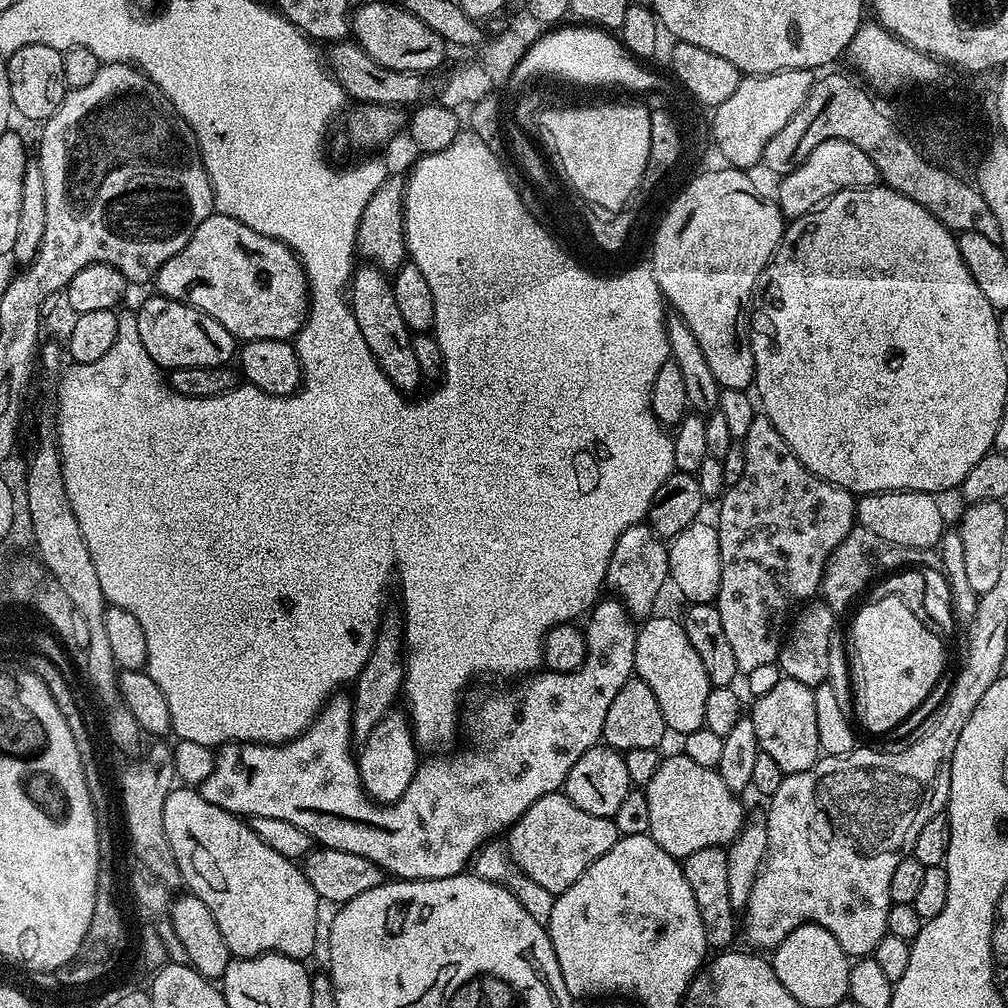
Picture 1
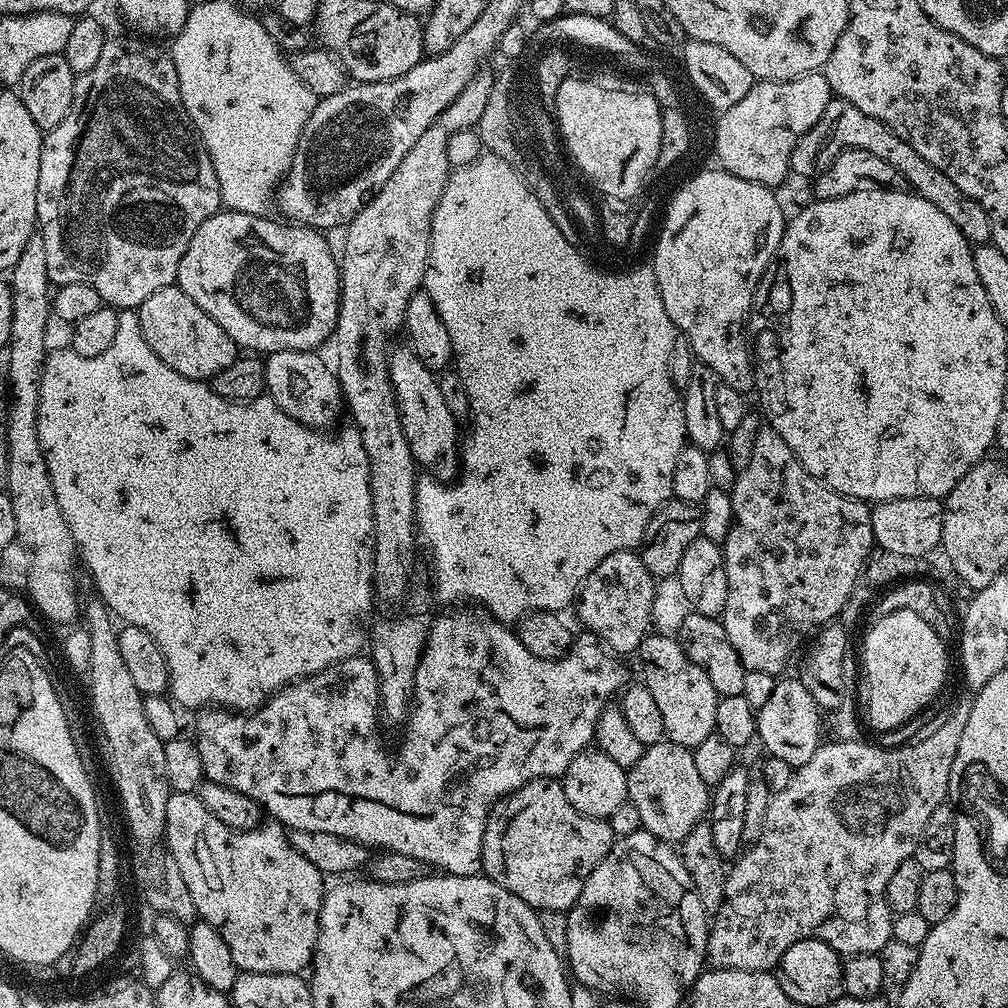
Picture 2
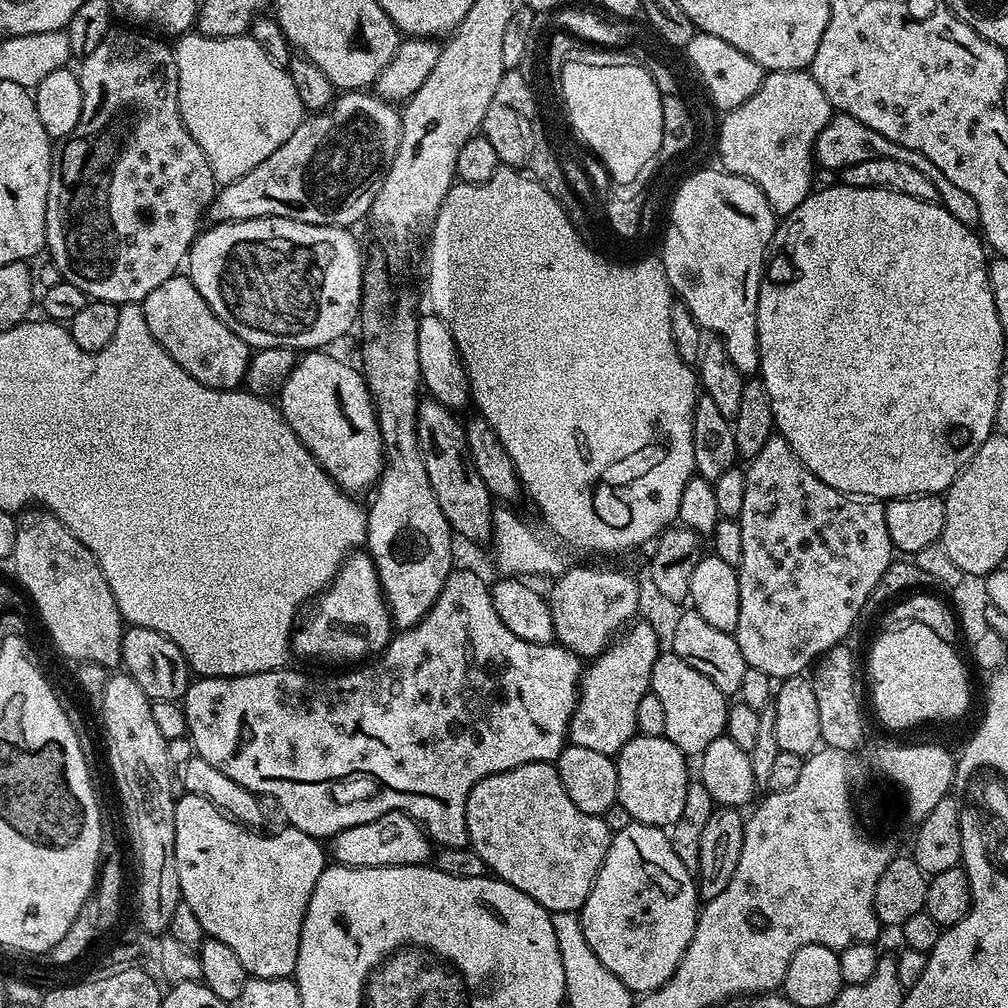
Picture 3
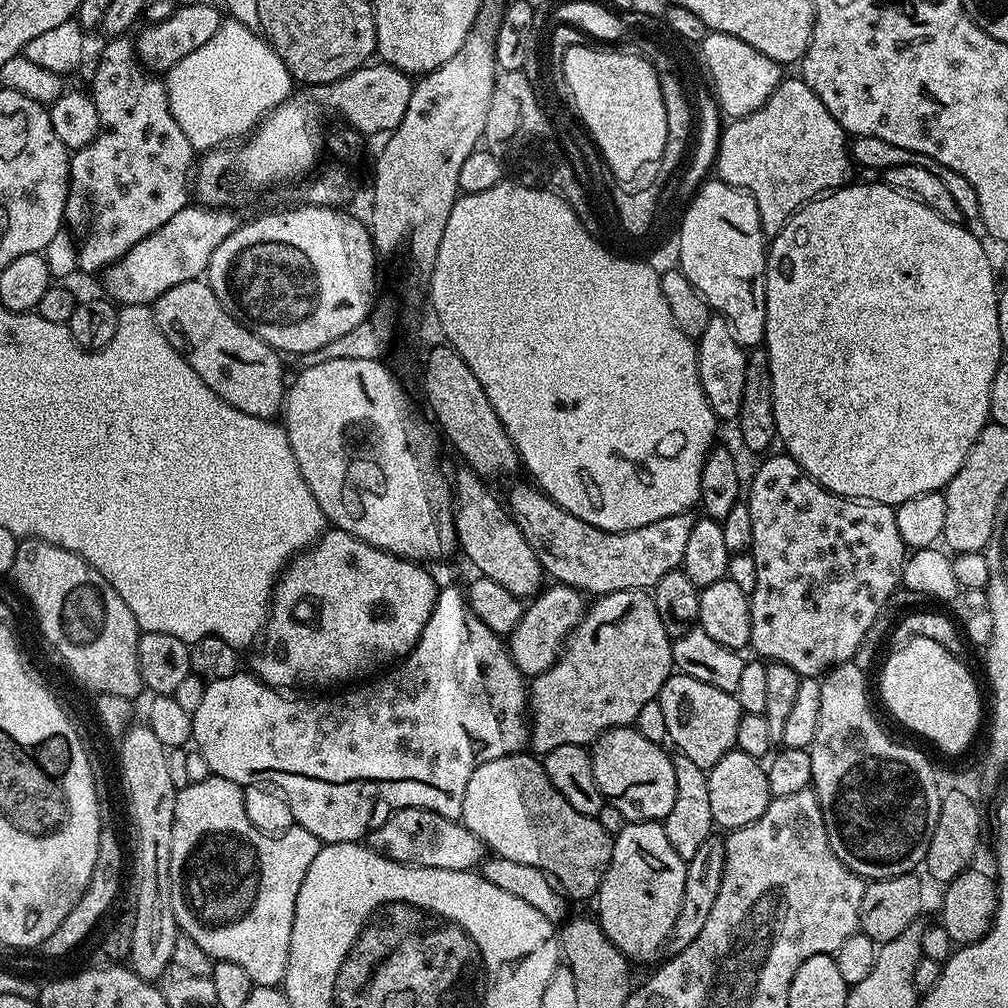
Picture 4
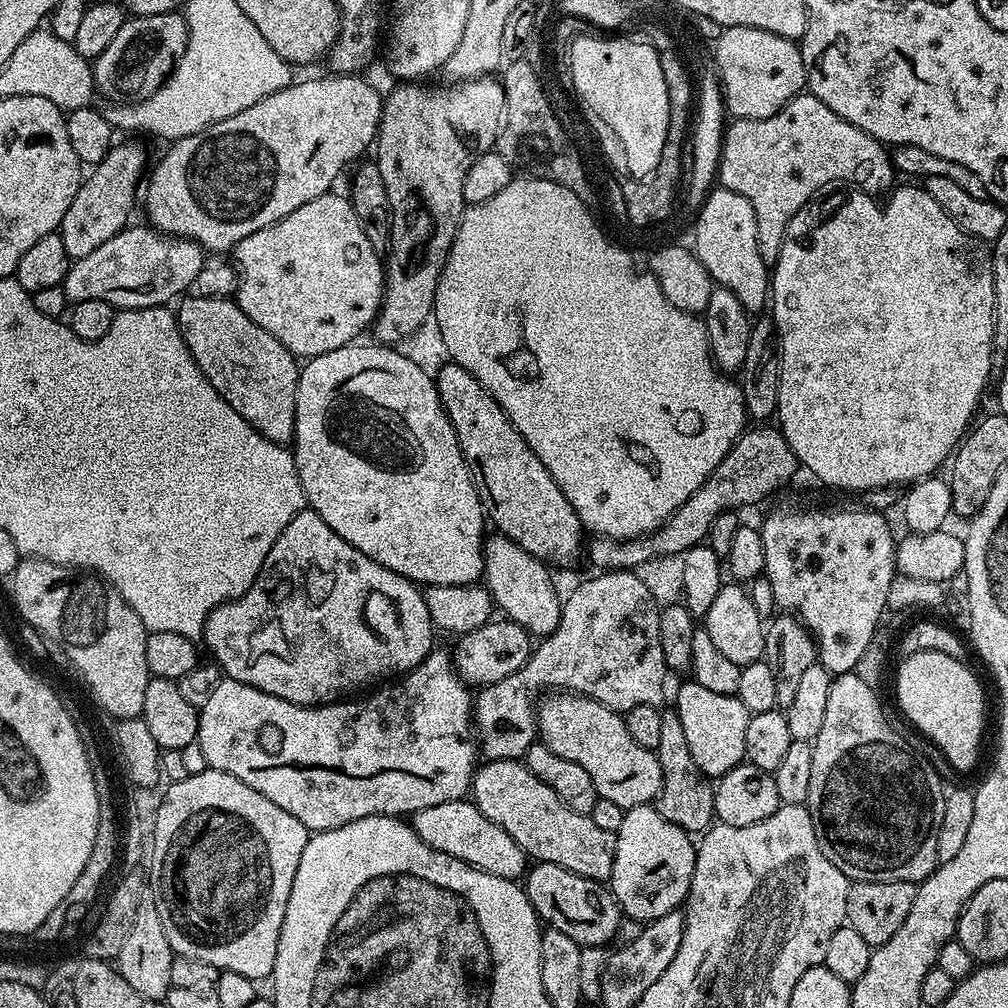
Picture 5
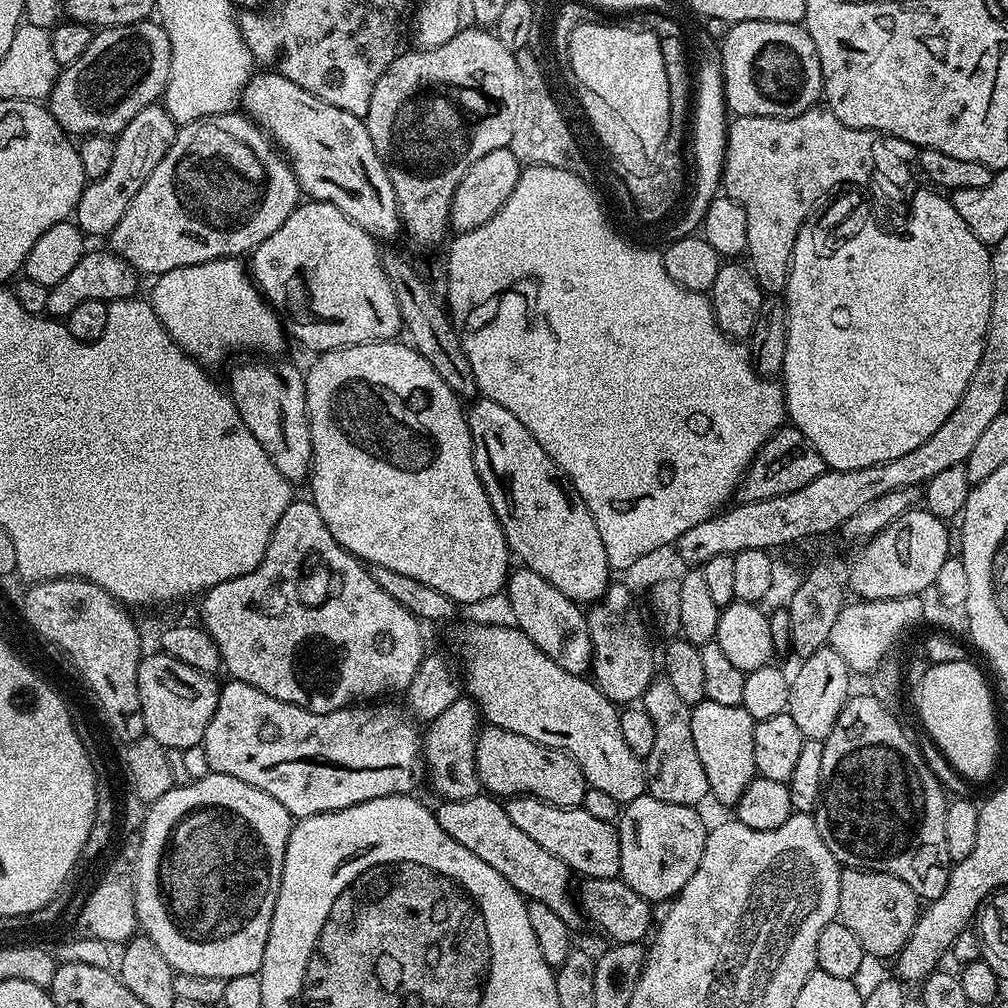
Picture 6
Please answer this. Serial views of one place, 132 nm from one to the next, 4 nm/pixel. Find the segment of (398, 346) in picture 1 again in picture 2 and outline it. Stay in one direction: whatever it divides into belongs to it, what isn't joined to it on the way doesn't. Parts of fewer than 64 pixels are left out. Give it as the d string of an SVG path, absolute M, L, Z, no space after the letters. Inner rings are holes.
M393 347L388 353L390 382L394 386L396 405L400 411L402 430L410 446L410 454L421 469L427 470L435 479L451 482L458 476L457 420L450 414L442 399L437 373L431 372L412 352L411 347Z

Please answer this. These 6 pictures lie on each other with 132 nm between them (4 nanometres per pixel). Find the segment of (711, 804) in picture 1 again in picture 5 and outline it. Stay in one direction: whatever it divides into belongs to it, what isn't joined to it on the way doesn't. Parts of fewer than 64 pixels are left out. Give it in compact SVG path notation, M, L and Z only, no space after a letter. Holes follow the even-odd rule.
M556 690L537 703L536 727L539 739L554 750L558 758L570 758L572 762L578 762L586 774L590 774L599 799L615 802L627 810L652 804L659 797L662 766L658 766L655 751L638 746L638 742L630 738L623 715L613 708L602 706L602 702L591 700L588 696Z

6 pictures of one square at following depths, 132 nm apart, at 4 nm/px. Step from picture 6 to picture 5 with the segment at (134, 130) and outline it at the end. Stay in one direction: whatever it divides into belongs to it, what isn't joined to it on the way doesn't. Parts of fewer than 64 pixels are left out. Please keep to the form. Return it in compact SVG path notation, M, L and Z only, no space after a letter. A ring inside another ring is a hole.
M128 138L125 144L113 143L112 149L102 158L100 164L91 169L92 172L83 179L74 202L60 223L58 229L63 246L69 259L80 259L108 242L129 223L130 212L136 200L138 186L145 179L144 167L148 164L148 156L139 144L139 139Z

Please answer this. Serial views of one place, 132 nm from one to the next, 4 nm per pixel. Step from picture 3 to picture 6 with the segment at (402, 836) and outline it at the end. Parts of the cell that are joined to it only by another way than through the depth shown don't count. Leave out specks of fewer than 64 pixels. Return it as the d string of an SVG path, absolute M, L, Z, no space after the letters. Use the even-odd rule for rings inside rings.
M481 794L465 800L446 800L437 805L435 805L434 811L438 818L438 826L442 826L442 830L446 830L446 834L450 834L450 838L454 838L454 842L466 846L466 850L470 850L470 854L478 854L478 858L482 858L482 862L486 862L486 866L494 866L494 870L498 870L498 874L502 874L502 878L506 878L506 882L510 882L510 886L514 886L514 890L518 890L521 896L529 901L537 900L540 903L545 903L550 910L554 910L554 914L568 924L570 929L576 930L580 920L582 924L582 913L574 899L573 889L572 892L568 889L570 869L566 866L566 862L562 862L562 858L554 858L554 854L550 854L550 850L542 850L542 846L538 846L538 842L534 842L534 838L530 838L523 830L518 830L518 826L514 826L514 822L510 822L507 807L497 797L491 794Z

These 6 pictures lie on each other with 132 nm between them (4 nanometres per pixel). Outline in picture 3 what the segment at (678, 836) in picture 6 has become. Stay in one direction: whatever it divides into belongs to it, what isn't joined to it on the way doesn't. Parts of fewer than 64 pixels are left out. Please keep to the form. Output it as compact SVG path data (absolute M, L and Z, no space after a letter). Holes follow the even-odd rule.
M633 822L630 826L626 826L626 830L613 835L606 858L600 867L598 878L594 882L586 902L580 907L578 915L582 926L582 934L586 936L586 943L590 946L590 950L594 950L594 954L598 956L598 962L602 962L602 966L606 966L606 970L610 970L610 974L614 974L614 978L618 978L618 982L622 982L634 994L653 992L661 988L671 978L674 970L678 970L678 962L682 962L682 954L686 954L686 946L690 946L690 942L694 938L698 915L698 889L693 873L688 872L686 866L682 866L678 854L674 854L674 846L670 846L668 841L668 832L649 824Z

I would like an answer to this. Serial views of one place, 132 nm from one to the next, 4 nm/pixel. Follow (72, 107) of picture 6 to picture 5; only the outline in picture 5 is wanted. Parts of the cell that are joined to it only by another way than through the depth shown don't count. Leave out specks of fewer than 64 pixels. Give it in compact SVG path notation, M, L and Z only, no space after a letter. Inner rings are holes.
M179 11L125 19L122 30L92 64L97 93L108 102L135 102L150 98L163 86L188 45L188 24Z

